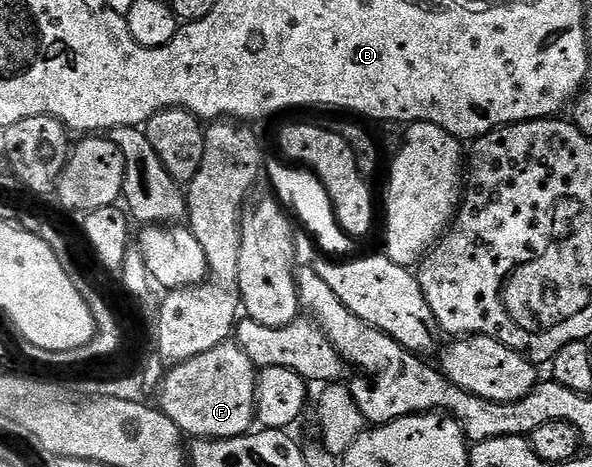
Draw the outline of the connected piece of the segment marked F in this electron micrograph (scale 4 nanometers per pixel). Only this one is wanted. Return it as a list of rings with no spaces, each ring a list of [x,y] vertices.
[[[237,341],[222,342],[208,352],[165,371],[165,378],[160,383],[160,409],[182,429],[183,435],[191,439],[235,438],[255,425],[255,381],[256,367],[246,359]]]

